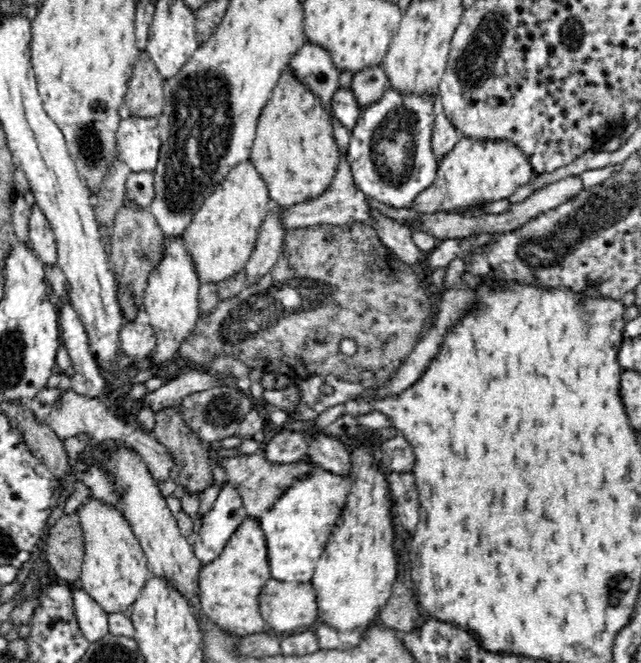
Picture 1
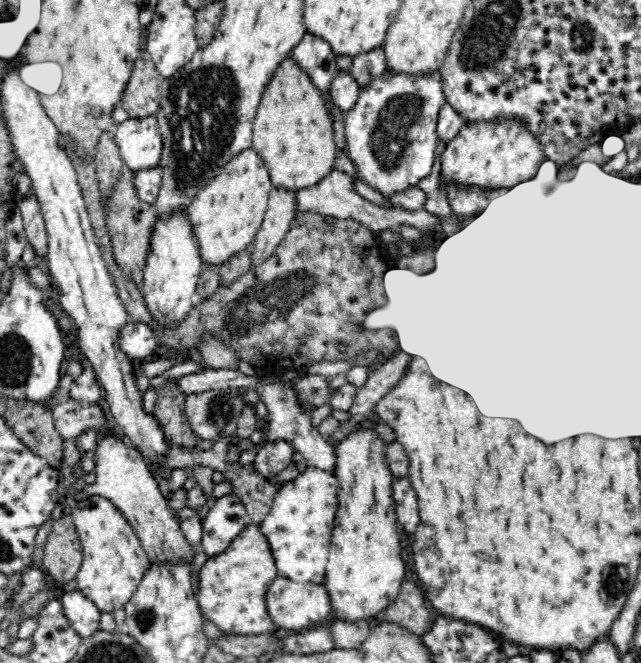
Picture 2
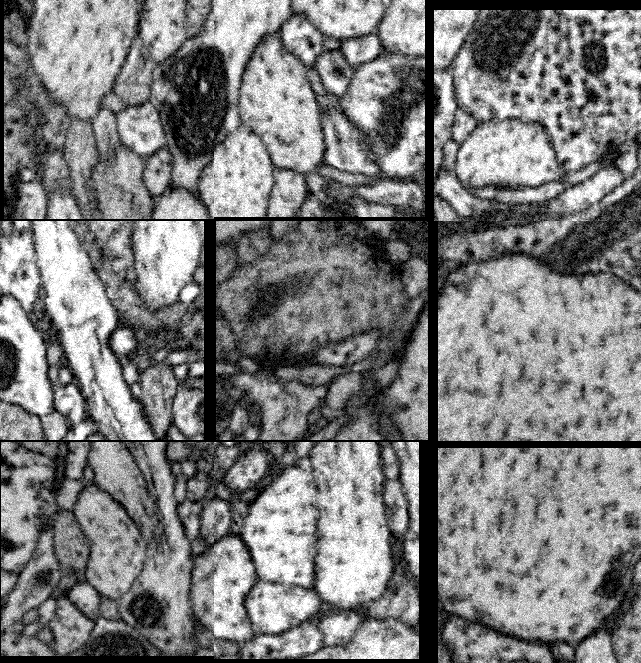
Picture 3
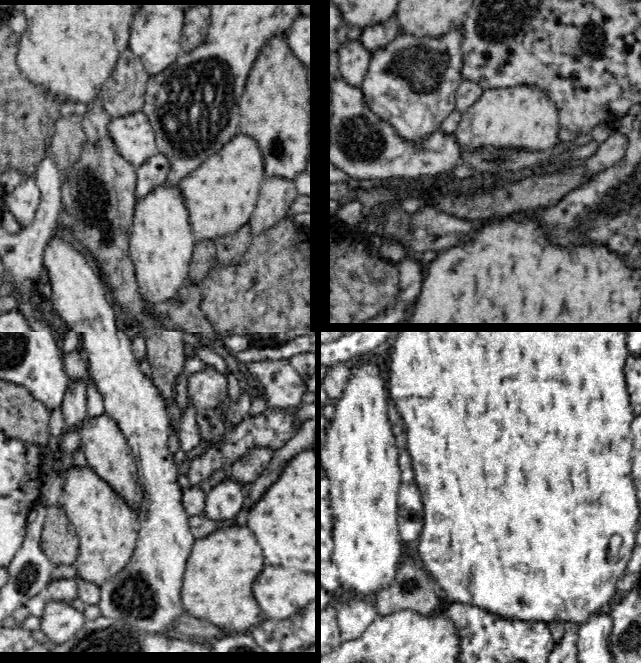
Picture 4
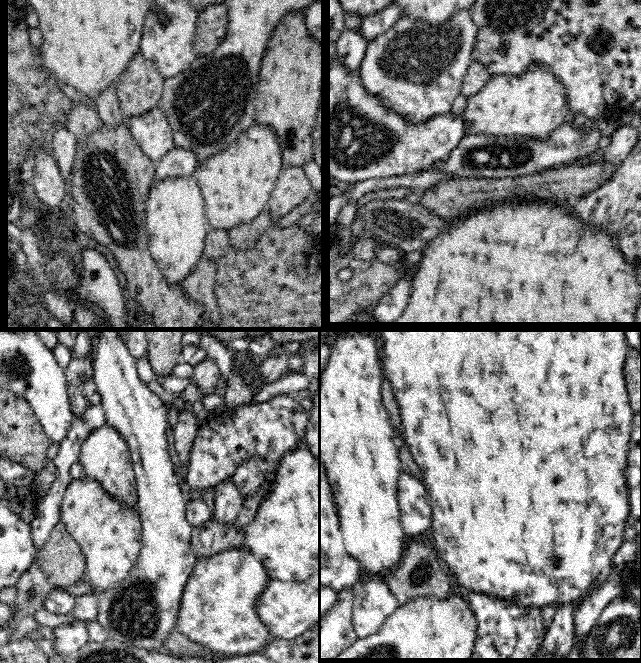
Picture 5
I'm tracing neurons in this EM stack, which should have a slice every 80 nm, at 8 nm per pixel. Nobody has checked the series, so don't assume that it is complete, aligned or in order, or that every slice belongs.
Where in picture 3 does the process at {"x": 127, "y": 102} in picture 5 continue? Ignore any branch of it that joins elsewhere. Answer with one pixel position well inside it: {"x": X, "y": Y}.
{"x": 134, "y": 83}

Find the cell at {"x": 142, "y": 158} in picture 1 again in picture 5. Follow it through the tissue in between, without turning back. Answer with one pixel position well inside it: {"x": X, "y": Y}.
{"x": 151, "y": 129}

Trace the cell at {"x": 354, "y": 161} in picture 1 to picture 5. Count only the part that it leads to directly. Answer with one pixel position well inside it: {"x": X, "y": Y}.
{"x": 418, "y": 67}

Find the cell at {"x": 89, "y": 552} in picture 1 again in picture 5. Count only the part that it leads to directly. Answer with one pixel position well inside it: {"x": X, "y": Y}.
{"x": 110, "y": 533}

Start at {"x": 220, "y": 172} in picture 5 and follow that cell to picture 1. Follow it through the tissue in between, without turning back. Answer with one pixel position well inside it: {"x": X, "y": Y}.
{"x": 219, "y": 240}

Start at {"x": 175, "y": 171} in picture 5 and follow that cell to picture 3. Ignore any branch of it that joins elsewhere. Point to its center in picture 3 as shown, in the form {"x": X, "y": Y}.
{"x": 158, "y": 169}

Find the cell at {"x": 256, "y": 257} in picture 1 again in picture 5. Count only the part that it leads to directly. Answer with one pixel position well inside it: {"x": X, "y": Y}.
{"x": 292, "y": 189}

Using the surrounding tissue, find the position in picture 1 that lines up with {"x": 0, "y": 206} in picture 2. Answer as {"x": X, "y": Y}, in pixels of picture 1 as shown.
{"x": 4, "y": 199}

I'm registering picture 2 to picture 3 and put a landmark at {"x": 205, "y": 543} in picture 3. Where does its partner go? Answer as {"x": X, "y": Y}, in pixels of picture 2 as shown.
{"x": 210, "y": 544}

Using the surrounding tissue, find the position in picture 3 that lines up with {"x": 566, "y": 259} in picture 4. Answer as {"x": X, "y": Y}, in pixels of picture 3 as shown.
{"x": 571, "y": 274}

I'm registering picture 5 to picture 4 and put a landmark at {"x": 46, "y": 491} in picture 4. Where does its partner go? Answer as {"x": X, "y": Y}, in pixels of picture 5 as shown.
{"x": 49, "y": 512}

